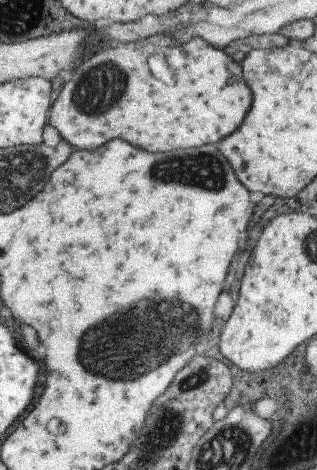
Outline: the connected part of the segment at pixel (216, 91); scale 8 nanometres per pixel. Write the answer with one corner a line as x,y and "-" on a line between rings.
164,34
100,49
82,58
66,76
58,97
49,108
47,124
56,128
60,138
72,149
80,150
92,150
112,138
120,138
146,152
214,144
238,128
250,106
250,90
242,82
240,66
228,56
203,40
178,43

